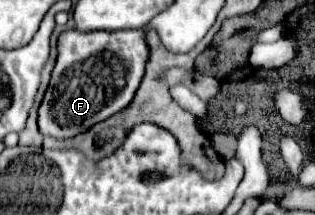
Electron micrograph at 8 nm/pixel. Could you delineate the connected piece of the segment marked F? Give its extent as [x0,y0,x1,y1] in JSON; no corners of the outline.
[38,31,150,137]

